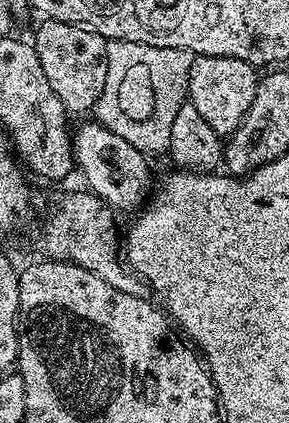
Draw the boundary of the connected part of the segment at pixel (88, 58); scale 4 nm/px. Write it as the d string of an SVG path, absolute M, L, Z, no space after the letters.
M50 19L42 23L44 25L36 31L33 44L37 59L41 59L41 71L45 71L45 79L49 79L49 87L53 87L53 92L57 99L61 99L68 114L90 114L105 87L107 38L86 29L84 25L70 25Z

